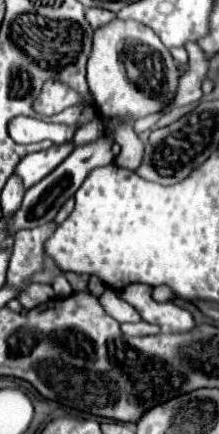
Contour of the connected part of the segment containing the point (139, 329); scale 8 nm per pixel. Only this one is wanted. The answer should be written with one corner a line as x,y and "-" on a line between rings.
138,321
138,323
124,323
120,325
122,327
122,333
126,335
156,335
160,329
156,325
148,325
144,321

